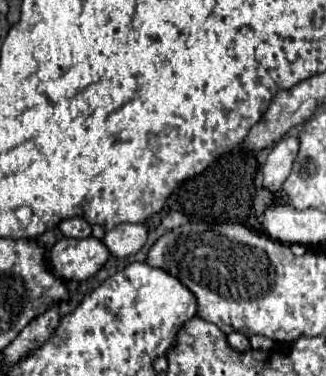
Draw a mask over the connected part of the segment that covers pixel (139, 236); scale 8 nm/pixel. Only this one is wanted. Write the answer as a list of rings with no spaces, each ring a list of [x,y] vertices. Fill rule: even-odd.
[[[119,224],[105,234],[103,244],[115,258],[125,258],[139,252],[147,242],[147,228],[143,224]]]

